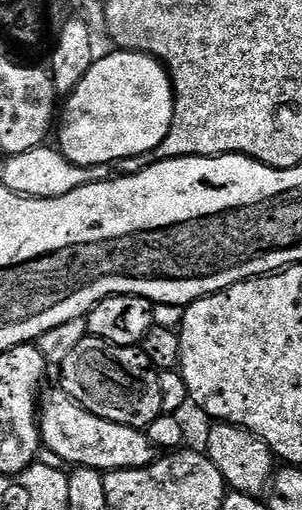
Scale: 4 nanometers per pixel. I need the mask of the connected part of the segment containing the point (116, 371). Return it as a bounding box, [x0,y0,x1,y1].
[61,337,164,429]

